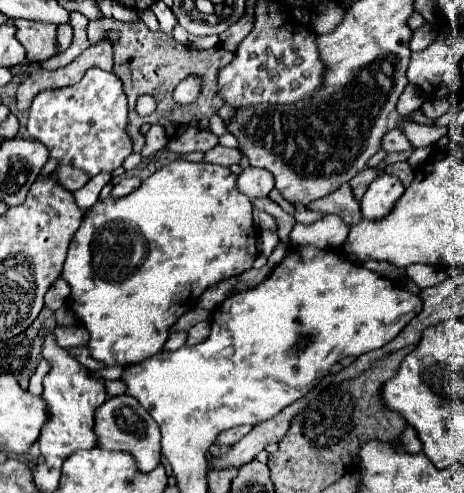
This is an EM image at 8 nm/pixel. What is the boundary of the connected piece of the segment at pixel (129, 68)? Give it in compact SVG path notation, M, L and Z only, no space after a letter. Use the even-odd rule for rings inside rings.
M97 18L97 20L89 20L87 26L87 34L89 34L89 42L95 44L103 38L109 38L107 32L119 32L119 40L113 42L113 58L115 58L115 74L121 78L125 94L129 98L129 108L135 108L137 98L143 94L151 94L157 102L157 110L151 114L151 124L161 124L165 128L167 138L175 138L179 136L181 128L201 128L201 130L209 130L209 116L217 114L219 108L223 106L219 94L217 94L217 72L221 66L225 66L233 54L223 50L221 46L211 48L211 50L195 50L189 46L179 44L173 36L167 36L165 32L151 32L141 20L127 24L127 22L119 22L113 18ZM189 74L199 74L203 76L203 94L199 96L199 102L191 104L191 106L181 106L175 104L173 100L173 90L177 86L177 82L181 82L181 78L189 76Z

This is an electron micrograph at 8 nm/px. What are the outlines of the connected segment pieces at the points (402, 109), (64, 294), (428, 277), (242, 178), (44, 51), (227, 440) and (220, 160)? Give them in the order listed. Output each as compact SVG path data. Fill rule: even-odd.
M409 84L409 86L403 90L403 94L399 96L397 110L399 110L399 114L401 114L401 116L409 116L411 112L415 112L415 110L419 110L419 108L421 108L423 100L425 100L423 92L421 92L419 88L415 88L415 86L411 86L411 84Z
M59 276L55 280L55 284L47 290L45 294L45 306L51 308L51 310L57 310L57 308L63 308L67 306L67 300L69 300L69 286L65 284L65 280Z
M413 264L407 266L407 276L419 286L419 288L427 288L427 286L435 286L437 282L445 280L445 268L441 266L421 266L421 264Z
M255 166L243 168L241 174L237 176L237 188L245 192L251 200L259 196L267 196L273 190L273 184L275 184L273 174L269 170L255 168Z
M15 20L17 40L23 44L27 52L27 60L43 62L57 54L55 38L57 26L53 24L37 24L33 20Z
M239 426L239 428L231 428L231 430L225 430L217 436L217 446L233 446L237 444L251 428L249 426Z
M217 144L209 152L205 152L205 160L211 162L211 164L219 164L219 166L235 166L235 164L241 162L241 158L243 158L241 150L225 148L221 144Z

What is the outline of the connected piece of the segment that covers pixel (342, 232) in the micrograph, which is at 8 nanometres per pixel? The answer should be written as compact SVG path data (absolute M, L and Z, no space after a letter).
M327 214L313 224L295 224L289 240L295 244L311 244L317 248L337 248L345 242L349 234L349 226L335 214Z

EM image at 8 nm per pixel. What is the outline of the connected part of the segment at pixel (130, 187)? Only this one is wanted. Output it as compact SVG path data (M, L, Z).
M133 176L133 178L123 178L123 180L119 180L119 182L113 186L111 196L115 196L115 198L123 198L123 196L131 194L133 190L137 190L139 186L141 186L141 180L139 180L137 176Z

